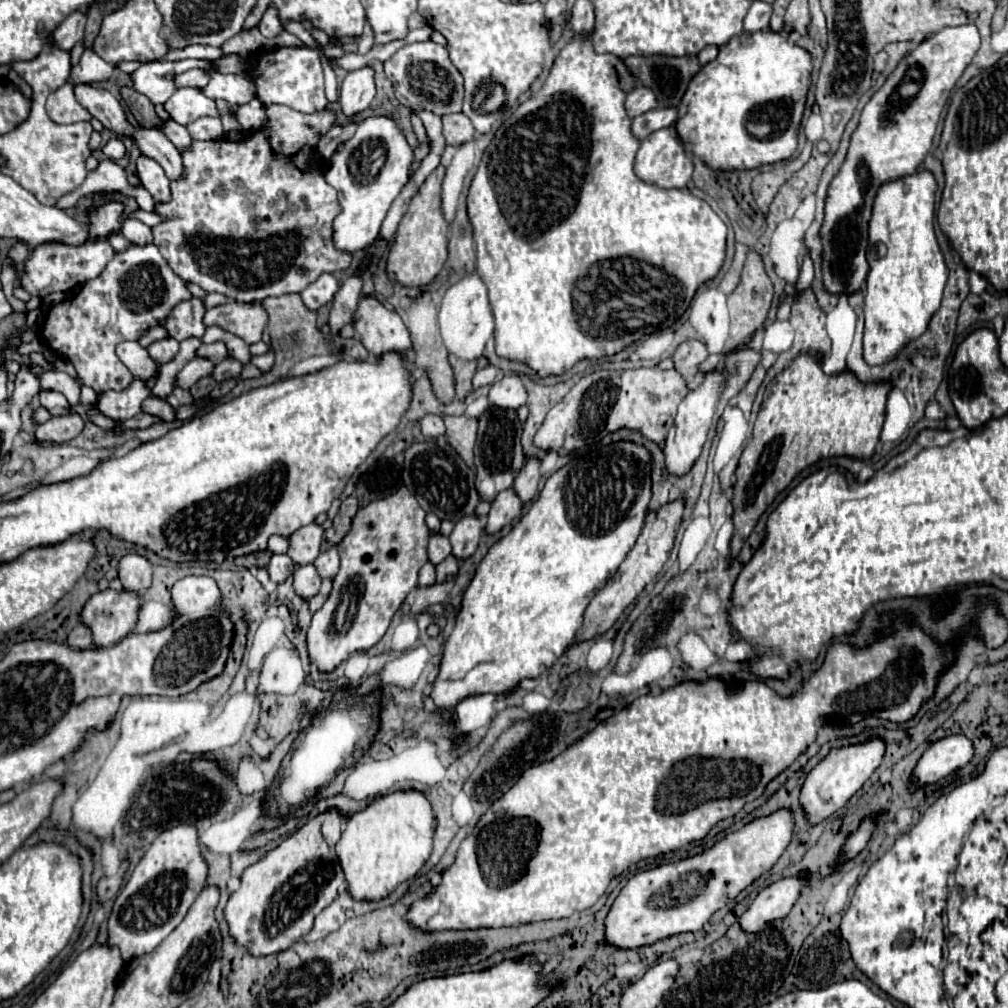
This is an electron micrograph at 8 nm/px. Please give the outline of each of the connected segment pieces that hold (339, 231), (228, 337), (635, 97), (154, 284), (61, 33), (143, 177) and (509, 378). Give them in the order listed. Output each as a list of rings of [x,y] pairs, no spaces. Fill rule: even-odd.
[[[386,115],[366,117],[352,139],[336,151],[326,169],[326,181],[338,191],[342,213],[334,219],[334,245],[342,251],[356,253],[372,243],[382,227],[382,221],[408,181],[414,151],[410,149],[400,125]]]
[[[221,330],[221,334],[203,335],[201,338],[201,342],[204,344],[211,344],[216,341],[226,343],[229,357],[240,361],[244,365],[251,361],[252,355],[249,351],[249,345],[233,334],[223,334],[223,330]]]
[[[644,85],[636,87],[628,97],[626,97],[626,113],[630,117],[638,117],[650,109],[658,107],[658,99],[654,97],[654,93],[650,93],[650,89],[646,89]]]
[[[132,245],[128,251],[116,255],[106,265],[102,275],[86,281],[74,297],[64,299],[62,303],[54,305],[44,317],[44,325],[42,325],[40,335],[52,351],[56,351],[60,357],[68,359],[74,365],[82,385],[88,385],[94,391],[108,391],[108,389],[118,391],[118,389],[124,389],[130,385],[132,373],[128,371],[128,367],[124,363],[120,363],[120,359],[114,353],[114,347],[120,341],[128,341],[128,339],[136,341],[146,327],[160,325],[162,319],[174,309],[176,303],[190,299],[190,297],[192,295],[184,287],[184,281],[168,267],[166,259],[160,255],[156,245],[144,245],[144,247]]]
[[[74,11],[70,13],[62,25],[58,25],[58,29],[52,33],[54,43],[60,45],[62,49],[70,51],[74,47],[74,43],[78,39],[82,39],[84,35],[84,27],[86,27],[86,13],[84,11]]]
[[[140,155],[136,159],[136,171],[138,171],[142,185],[150,191],[154,201],[170,199],[170,179],[166,177],[166,173],[162,173],[162,167],[154,159]]]
[[[504,375],[500,381],[496,381],[488,393],[490,403],[502,409],[518,409],[526,403],[528,391],[518,375]]]

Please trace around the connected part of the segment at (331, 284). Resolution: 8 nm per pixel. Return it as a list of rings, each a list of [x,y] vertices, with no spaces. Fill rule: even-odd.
[[[322,273],[314,283],[310,283],[302,293],[302,303],[310,309],[310,311],[318,311],[322,305],[326,305],[328,301],[332,301],[334,293],[338,291],[340,283],[332,273]]]

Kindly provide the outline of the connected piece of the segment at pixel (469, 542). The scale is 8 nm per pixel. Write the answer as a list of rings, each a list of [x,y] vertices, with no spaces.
[[[476,515],[470,517],[462,517],[462,521],[456,523],[452,535],[450,535],[450,543],[452,543],[452,555],[462,559],[468,559],[480,541],[480,535],[484,531],[484,521]]]

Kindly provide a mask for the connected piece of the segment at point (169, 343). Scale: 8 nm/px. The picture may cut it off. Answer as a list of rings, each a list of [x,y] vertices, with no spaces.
[[[164,337],[148,345],[148,355],[158,363],[170,361],[176,353],[178,353],[178,341],[174,341],[174,337]]]

